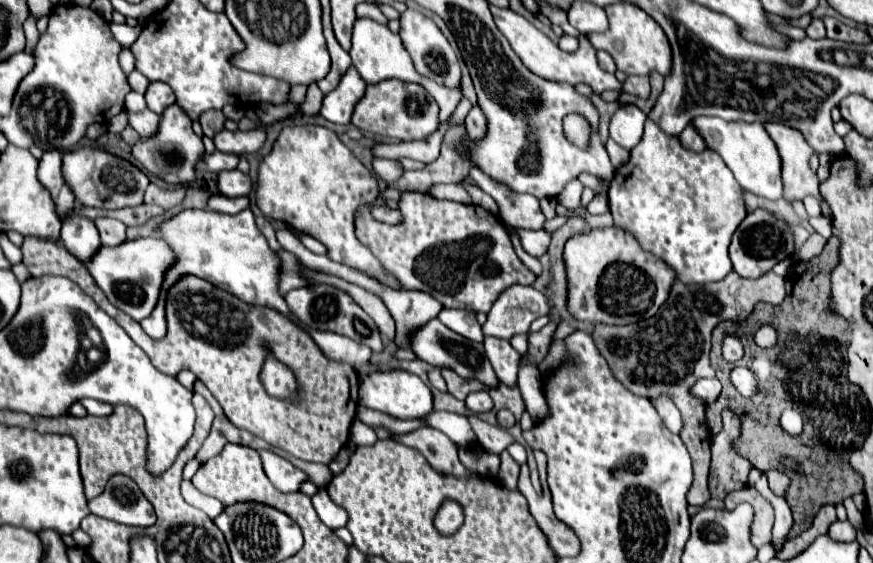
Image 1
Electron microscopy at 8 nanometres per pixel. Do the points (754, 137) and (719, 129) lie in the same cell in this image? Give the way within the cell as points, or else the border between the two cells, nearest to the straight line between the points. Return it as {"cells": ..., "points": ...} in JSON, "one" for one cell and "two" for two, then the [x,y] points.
{"cells":"one","points":[[750,143]]}

